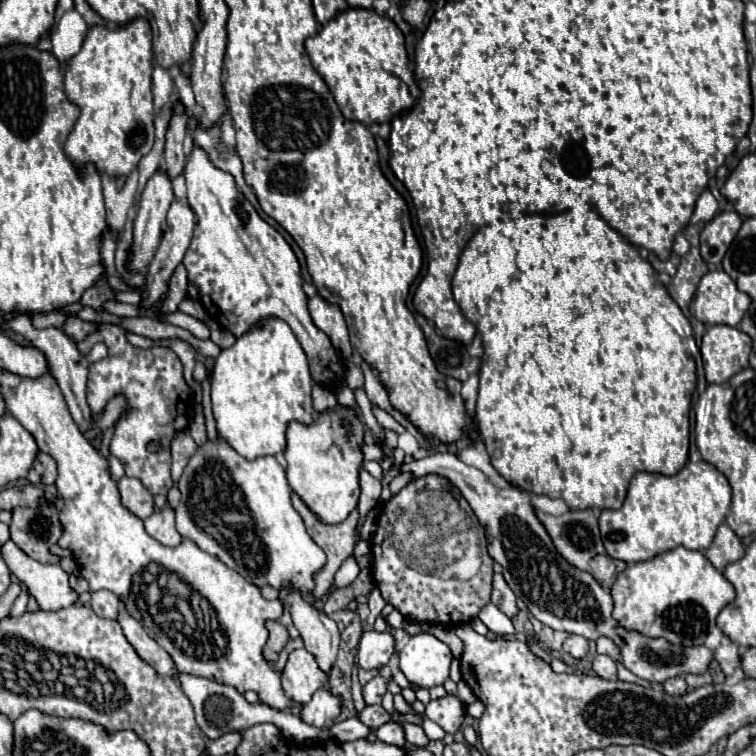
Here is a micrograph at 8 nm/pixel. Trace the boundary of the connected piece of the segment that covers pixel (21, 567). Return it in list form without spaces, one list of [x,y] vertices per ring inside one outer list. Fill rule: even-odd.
[[[11,539],[1,547],[9,571],[27,587],[29,595],[35,597],[39,609],[43,611],[61,611],[77,603],[79,595],[69,585],[69,575],[59,565],[43,565],[35,559],[29,559]]]

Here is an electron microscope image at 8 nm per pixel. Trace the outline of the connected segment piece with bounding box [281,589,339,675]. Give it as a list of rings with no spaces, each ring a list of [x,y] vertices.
[[[283,589],[281,599],[289,605],[293,623],[305,641],[305,649],[317,659],[321,671],[325,671],[325,675],[331,675],[339,649],[337,623],[325,613],[313,609],[299,591]]]

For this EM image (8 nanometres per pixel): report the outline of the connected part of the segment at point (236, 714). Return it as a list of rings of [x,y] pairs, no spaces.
[[[179,673],[179,681],[181,681],[181,687],[185,691],[185,695],[189,697],[193,709],[195,709],[195,717],[197,717],[197,725],[199,729],[203,731],[205,737],[209,739],[217,739],[229,731],[245,731],[257,723],[273,723],[277,729],[281,729],[281,733],[287,737],[287,739],[293,739],[293,741],[305,741],[305,739],[327,739],[327,737],[333,737],[337,741],[353,741],[353,739],[359,739],[359,737],[367,737],[369,735],[369,729],[365,731],[365,725],[359,723],[359,719],[347,719],[347,721],[341,721],[341,723],[333,723],[329,727],[323,727],[323,729],[317,729],[317,727],[311,727],[307,723],[301,721],[299,715],[293,715],[291,711],[277,711],[273,707],[265,707],[265,703],[247,703],[247,699],[235,689],[235,687],[229,687],[229,685],[223,685],[223,683],[217,683],[217,681],[211,681],[211,679],[203,679],[203,677],[193,677],[193,675],[185,675],[185,673]]]

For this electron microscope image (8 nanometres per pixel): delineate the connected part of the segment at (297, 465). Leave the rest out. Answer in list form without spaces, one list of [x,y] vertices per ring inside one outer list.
[[[337,405],[321,413],[311,425],[293,421],[287,429],[287,481],[303,503],[321,519],[321,523],[337,525],[357,509],[359,501],[359,469],[361,445],[365,441],[365,425],[361,415]]]

